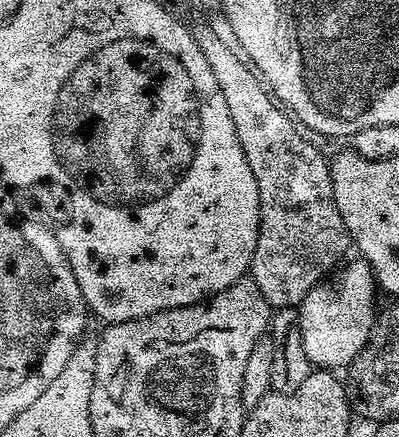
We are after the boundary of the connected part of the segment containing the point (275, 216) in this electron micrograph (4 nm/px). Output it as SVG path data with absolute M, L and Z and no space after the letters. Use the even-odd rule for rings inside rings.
M211 23L195 25L194 35L214 78L218 81L222 98L226 98L226 106L230 110L230 118L234 122L234 130L242 146L242 154L246 154L246 162L258 186L260 233L254 246L250 278L256 283L258 290L262 290L266 302L273 309L296 308L312 288L345 259L343 256L347 254L348 248L350 252L346 222L342 222L342 214L334 202L332 169L326 157L318 151L311 139L307 140L309 137L301 131L297 121L277 103L248 62L239 53L227 49L219 40L218 34L214 34Z

